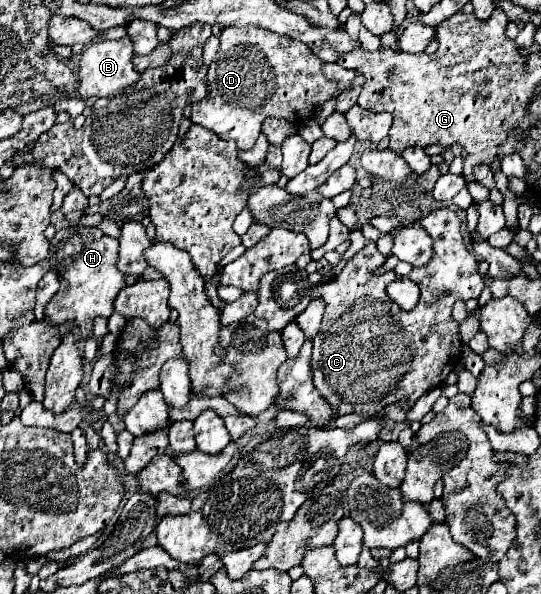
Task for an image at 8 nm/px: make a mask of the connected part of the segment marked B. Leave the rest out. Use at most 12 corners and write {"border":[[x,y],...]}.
{"border":[[132,42],[90,44],[78,66],[78,94],[112,96],[140,74]]}

